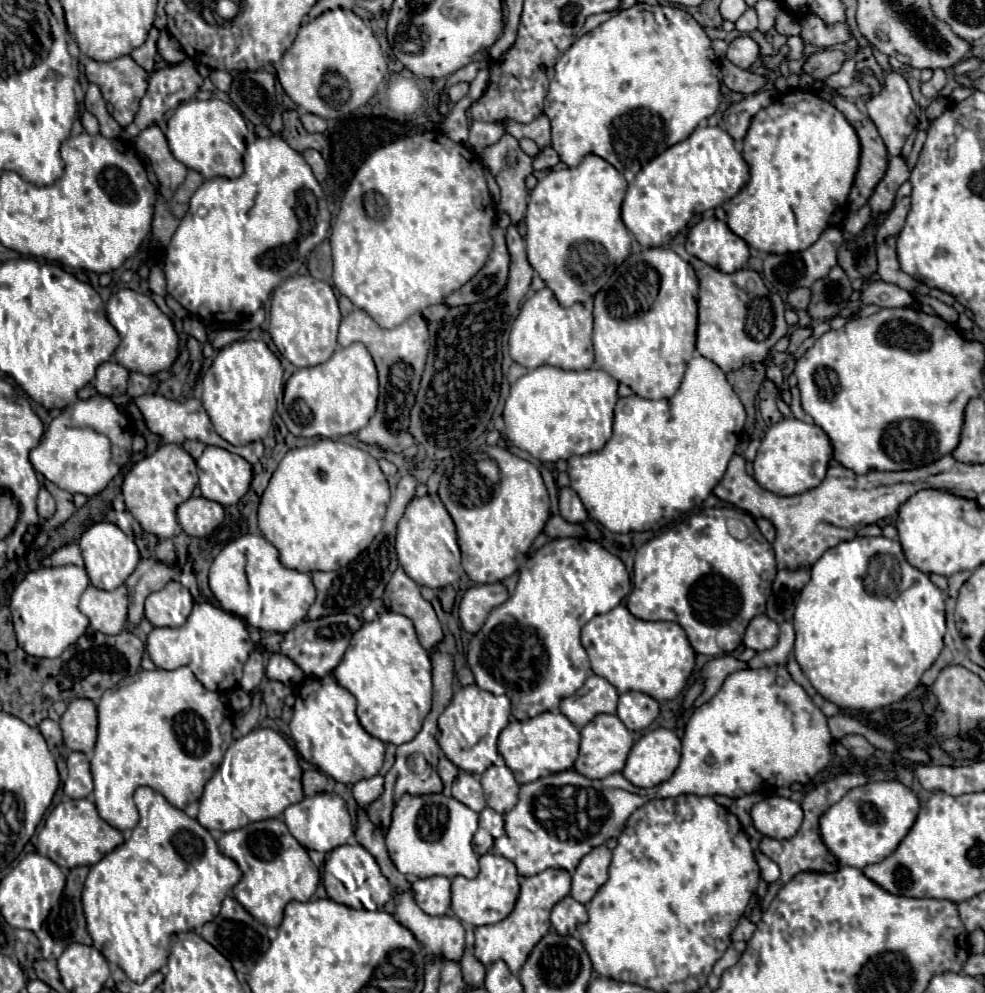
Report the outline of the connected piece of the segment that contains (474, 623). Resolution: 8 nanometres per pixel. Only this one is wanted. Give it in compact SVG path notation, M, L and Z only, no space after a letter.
M502 582L480 584L466 590L460 602L460 622L470 634L478 632L488 618L488 612L508 600L508 590Z

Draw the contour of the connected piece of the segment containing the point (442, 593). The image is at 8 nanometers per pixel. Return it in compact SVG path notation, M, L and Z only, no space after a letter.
M448 586L448 588L438 590L438 598L440 598L444 610L452 610L452 606L454 606L454 598L456 598L456 592L454 592L452 586Z

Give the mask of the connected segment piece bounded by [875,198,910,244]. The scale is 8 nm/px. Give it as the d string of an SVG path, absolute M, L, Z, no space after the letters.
M902 198L896 202L896 206L888 212L884 222L876 229L875 240L877 244L886 240L888 236L896 236L900 232L900 228L904 226L904 220L908 216L908 208L910 208L910 198Z

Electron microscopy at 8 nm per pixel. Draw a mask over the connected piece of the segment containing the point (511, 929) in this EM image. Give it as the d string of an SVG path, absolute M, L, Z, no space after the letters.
M554 868L534 874L534 876L528 876L528 878L522 878L520 894L518 894L514 910L498 924L474 928L474 938L476 938L474 956L476 956L476 960L480 960L484 966L494 964L496 960L504 960L508 964L510 972L518 974L522 964L526 962L528 954L532 952L532 948L550 930L548 916L550 916L552 906L570 894L570 880L572 878L566 870L554 870Z

